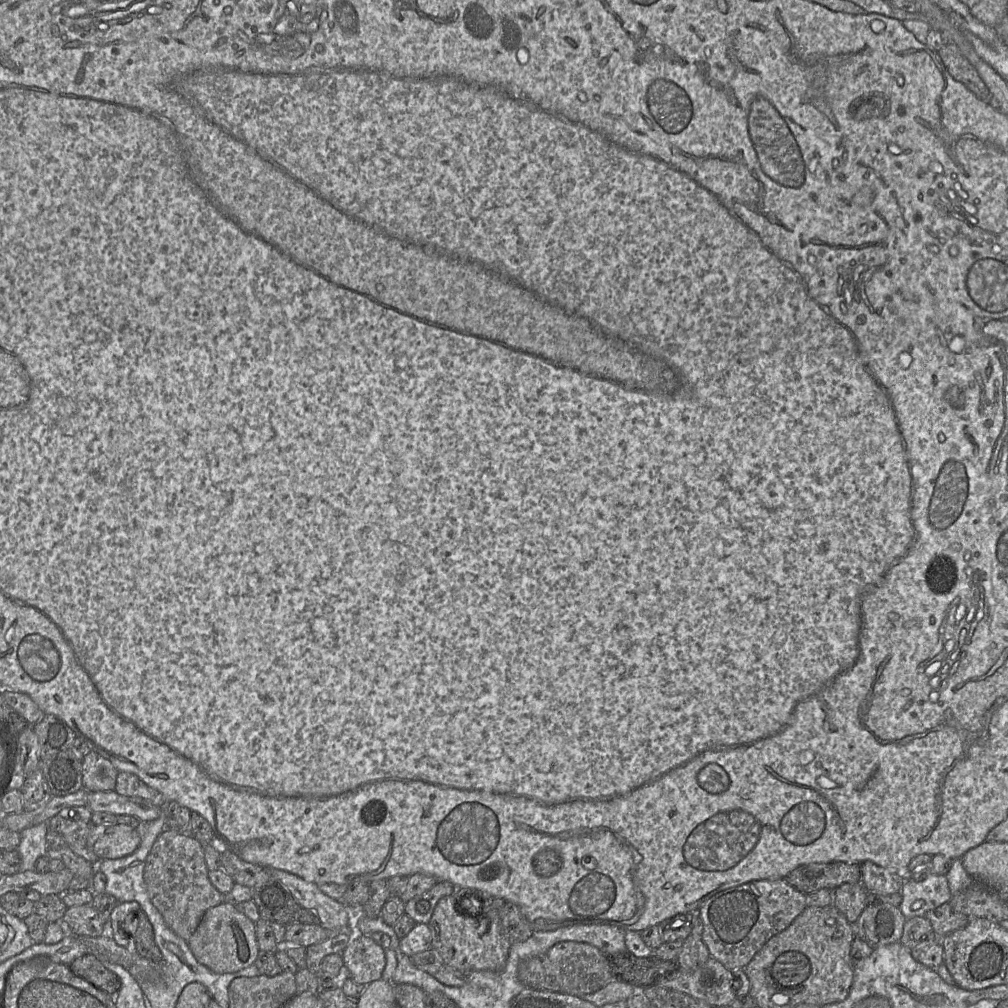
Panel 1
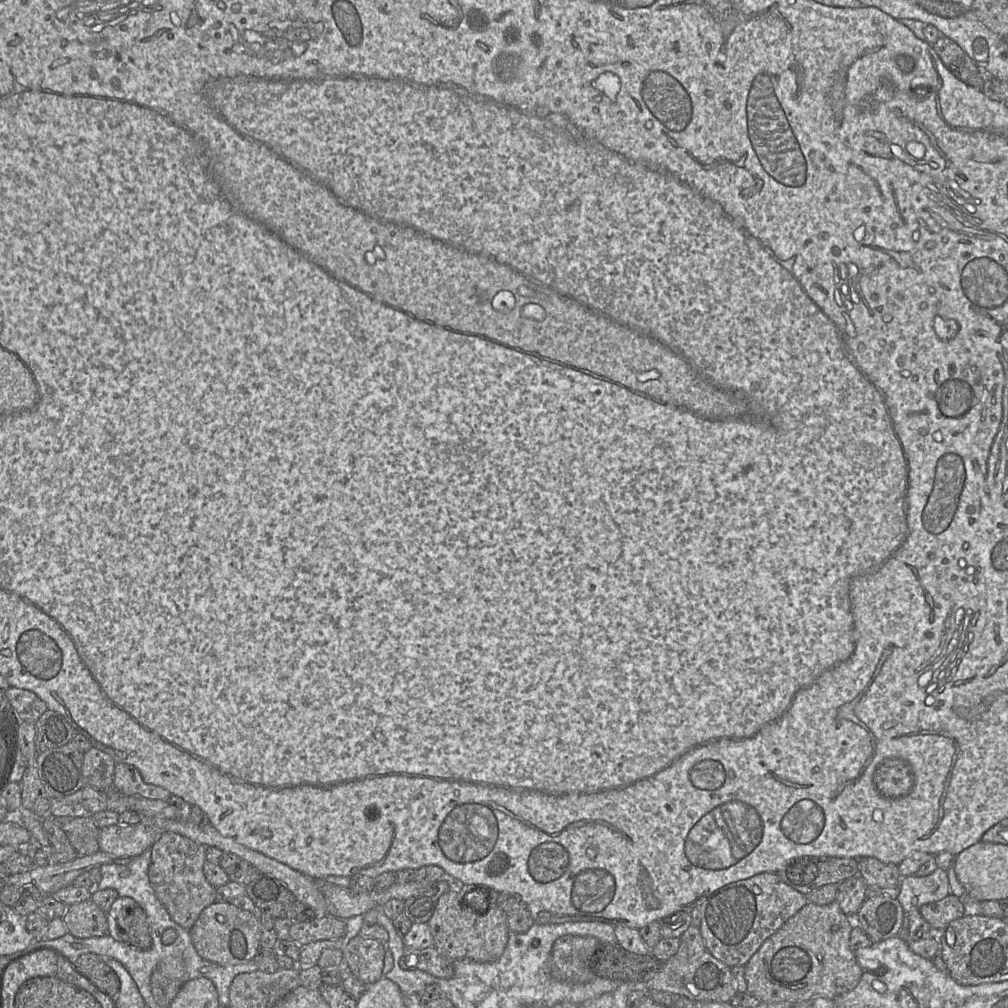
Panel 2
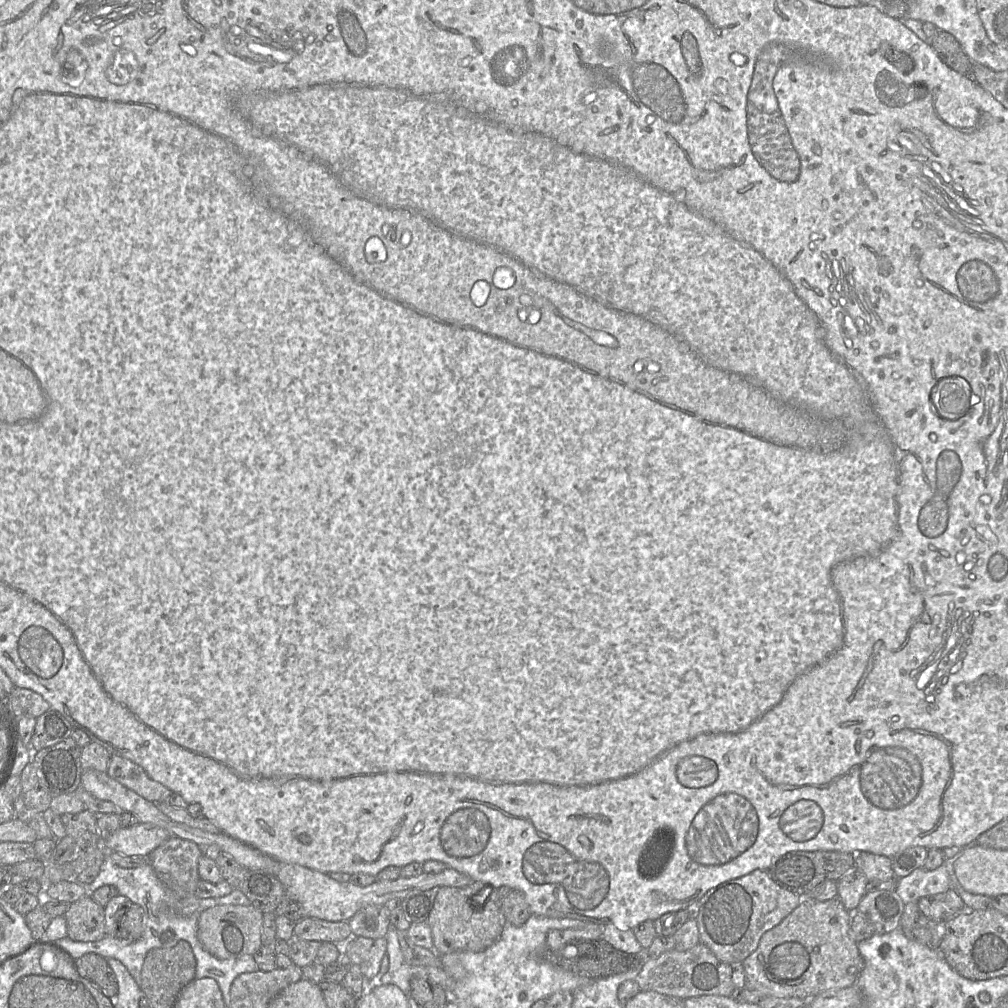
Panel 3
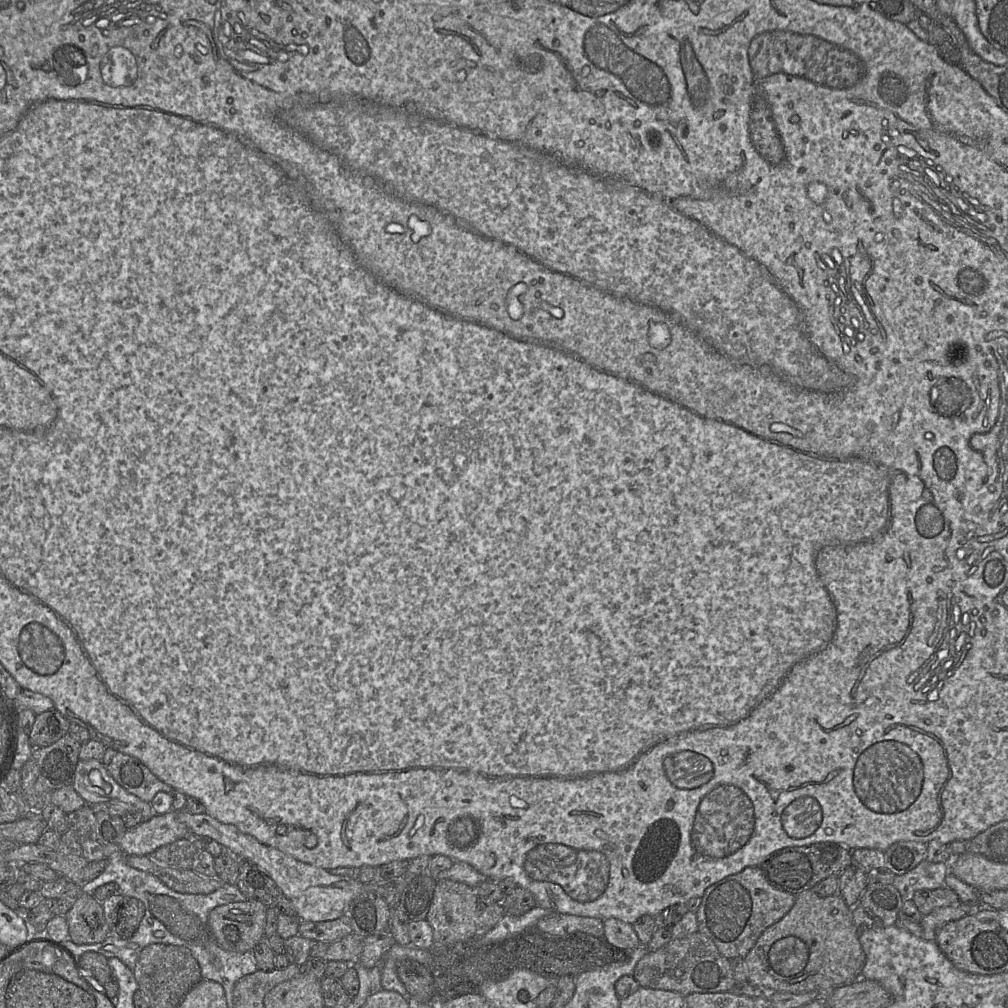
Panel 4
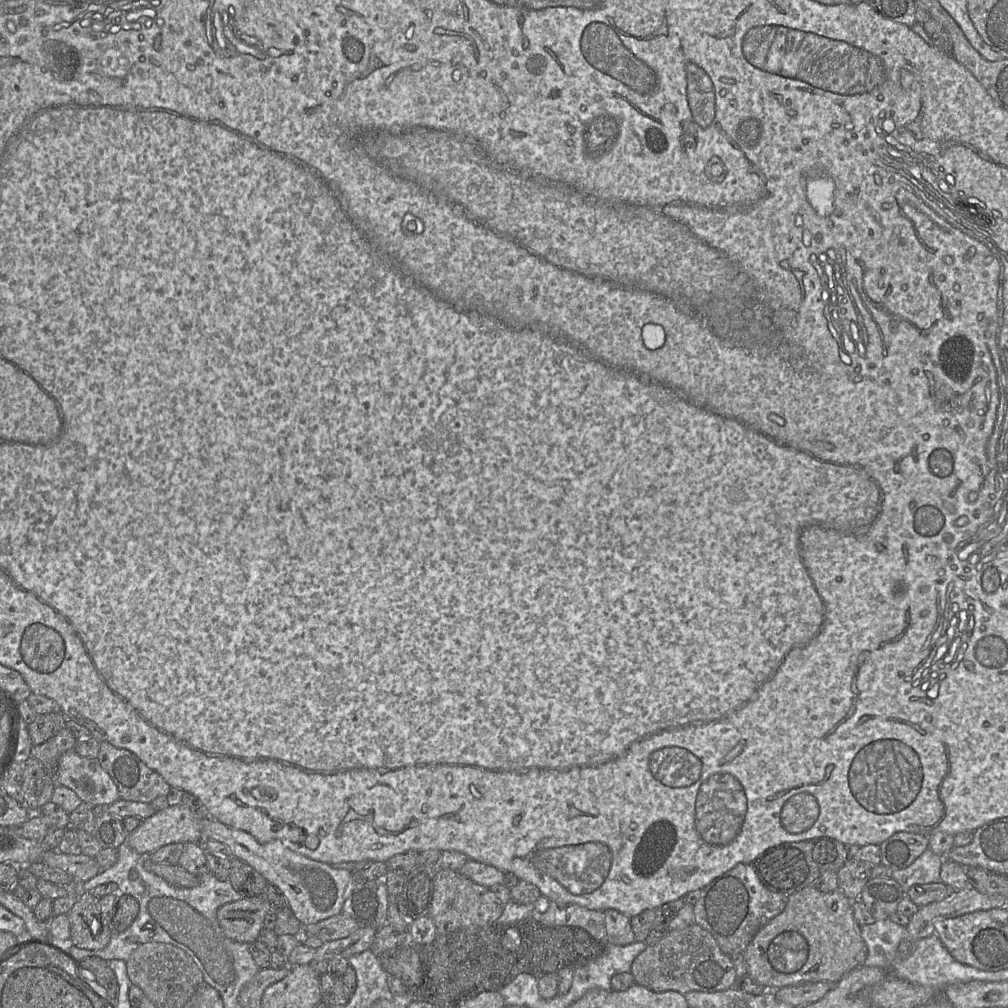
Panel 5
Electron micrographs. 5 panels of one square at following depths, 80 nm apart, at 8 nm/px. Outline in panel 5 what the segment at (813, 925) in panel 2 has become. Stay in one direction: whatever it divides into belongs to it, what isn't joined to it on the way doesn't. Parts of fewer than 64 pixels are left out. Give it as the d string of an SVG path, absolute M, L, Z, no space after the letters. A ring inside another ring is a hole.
M812 885L791 894L785 909L757 931L743 954L747 975L767 990L777 990L813 982L828 982L834 986L845 974L864 965L867 946L861 937L861 927L854 919L852 901L839 889L822 892Z

